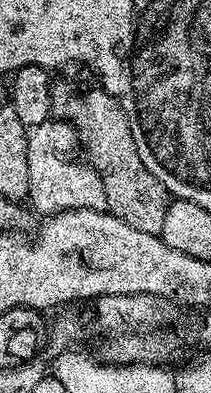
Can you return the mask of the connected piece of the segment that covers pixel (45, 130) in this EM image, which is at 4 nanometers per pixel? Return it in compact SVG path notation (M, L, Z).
M49 120L31 127L28 132L26 160L30 164L30 192L27 201L32 202L40 216L61 214L64 210L107 210L106 188L102 188L102 176L94 172L87 161L71 162L63 158L59 150L64 142L60 138L76 138L71 122Z

